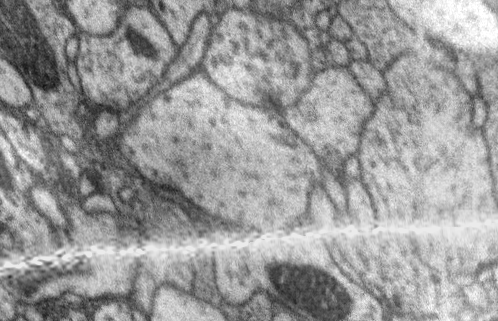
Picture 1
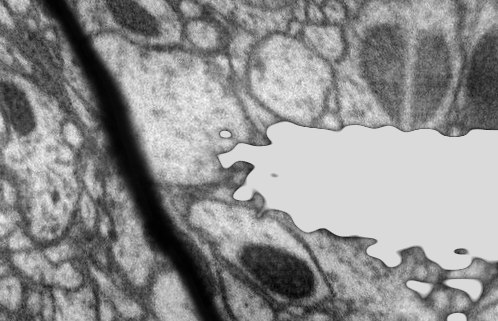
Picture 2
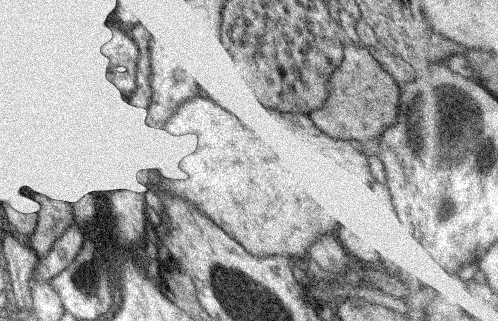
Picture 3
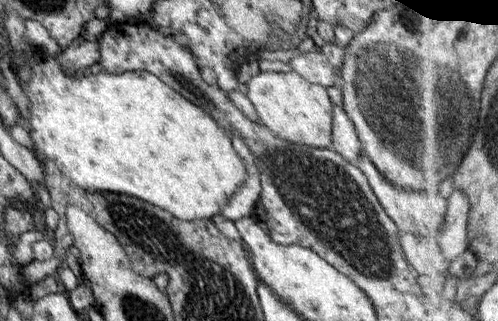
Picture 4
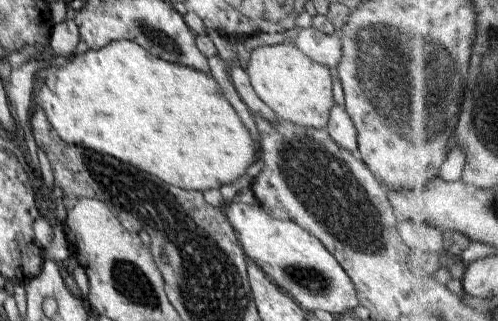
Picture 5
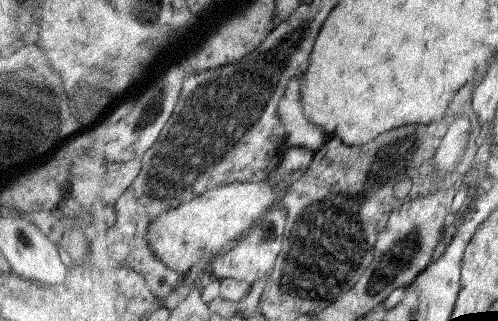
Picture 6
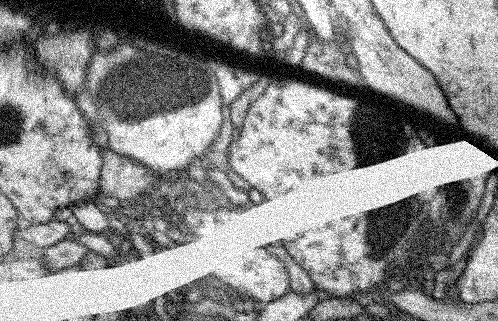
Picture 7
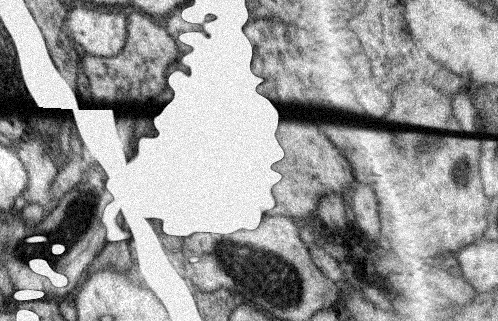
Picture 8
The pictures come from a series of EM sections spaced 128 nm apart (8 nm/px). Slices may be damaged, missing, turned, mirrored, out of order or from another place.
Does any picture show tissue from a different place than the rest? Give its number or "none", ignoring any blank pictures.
7

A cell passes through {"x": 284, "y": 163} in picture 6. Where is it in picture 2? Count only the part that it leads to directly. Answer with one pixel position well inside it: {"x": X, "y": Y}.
{"x": 259, "y": 248}

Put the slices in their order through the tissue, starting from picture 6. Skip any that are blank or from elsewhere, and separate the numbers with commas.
6, 4, 5, 2, 1, 8, 3

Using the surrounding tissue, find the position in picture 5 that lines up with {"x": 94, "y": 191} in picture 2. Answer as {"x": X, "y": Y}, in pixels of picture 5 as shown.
{"x": 65, "y": 241}

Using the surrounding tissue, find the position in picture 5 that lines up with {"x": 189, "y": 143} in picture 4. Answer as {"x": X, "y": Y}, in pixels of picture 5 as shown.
{"x": 177, "y": 111}

